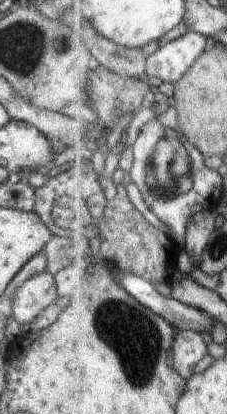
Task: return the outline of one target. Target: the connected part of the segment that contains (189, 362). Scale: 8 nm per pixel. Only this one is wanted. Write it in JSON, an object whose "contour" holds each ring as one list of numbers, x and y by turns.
{"contour":[[180,330,174,346,174,366,185,379,195,376,195,366,209,354,209,344,201,332]]}

